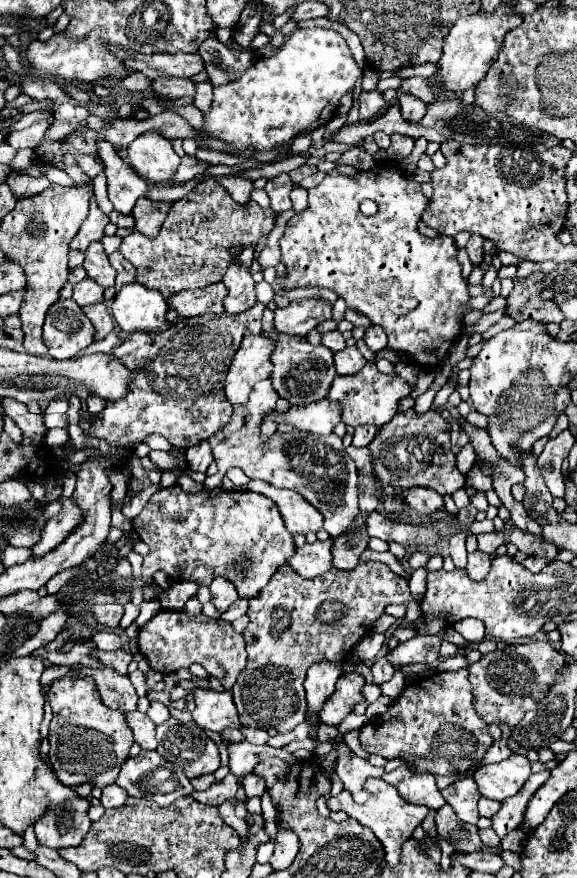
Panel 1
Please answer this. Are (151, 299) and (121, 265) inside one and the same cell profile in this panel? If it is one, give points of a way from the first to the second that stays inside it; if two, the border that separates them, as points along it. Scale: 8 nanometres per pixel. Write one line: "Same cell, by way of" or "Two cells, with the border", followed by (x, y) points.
Two cells, with the border (117, 291), (120, 291), (124, 286), (133, 284), (137, 281)

